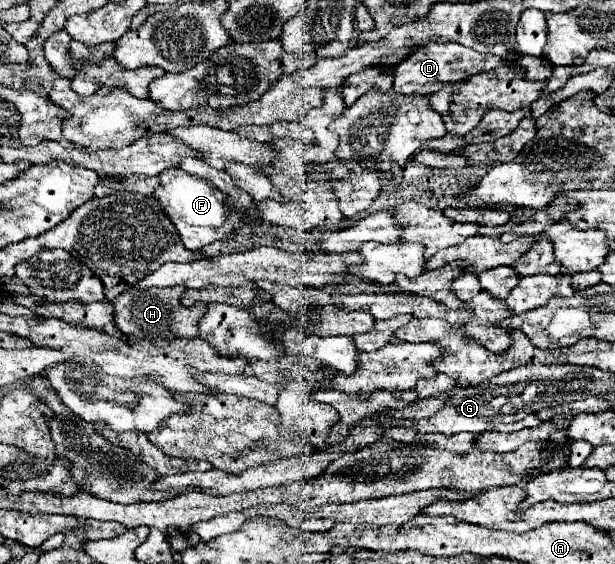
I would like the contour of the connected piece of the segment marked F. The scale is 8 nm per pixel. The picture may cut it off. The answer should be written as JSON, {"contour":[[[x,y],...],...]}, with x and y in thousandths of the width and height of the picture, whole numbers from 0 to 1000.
{"contour":[[[294,298],[265,301],[259,309],[259,316],[262,316],[262,326],[252,337],[252,351],[272,372],[272,379],[275,379],[278,394],[285,397],[304,443],[327,443],[330,436],[337,436],[350,426],[363,426],[395,401],[398,387],[392,387],[392,379],[385,379],[369,362],[366,344],[359,344],[359,337],[353,337],[353,330],[340,326],[337,319],[301,309]]]}

